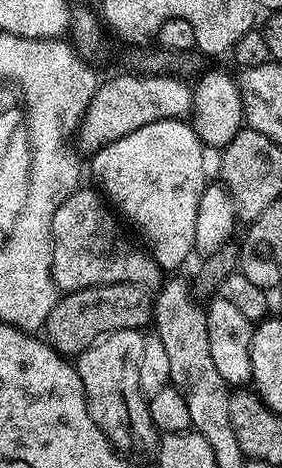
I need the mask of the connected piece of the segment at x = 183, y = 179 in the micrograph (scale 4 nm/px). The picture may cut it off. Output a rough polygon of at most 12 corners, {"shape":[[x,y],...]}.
{"shape":[[169,118],[93,151],[89,177],[166,272],[195,253],[208,184]]}

